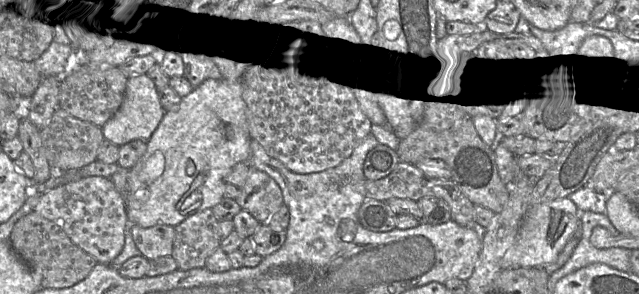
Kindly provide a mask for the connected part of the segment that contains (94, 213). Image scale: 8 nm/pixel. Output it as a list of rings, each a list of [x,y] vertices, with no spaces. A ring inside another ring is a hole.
[[[86,176],[66,183],[56,184],[40,192],[39,201],[33,211],[58,224],[74,244],[93,256],[98,263],[111,265],[123,250],[125,229],[128,221],[126,204],[124,197],[117,191],[110,178]]]

